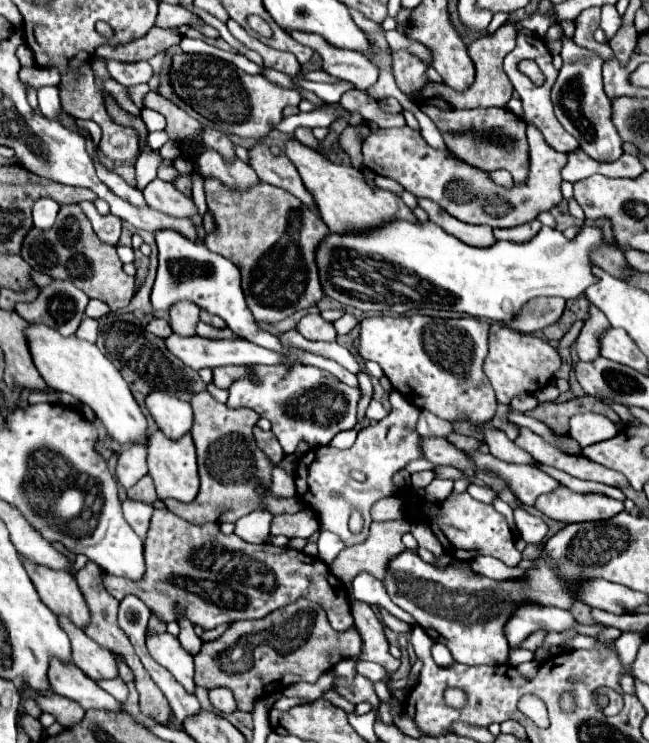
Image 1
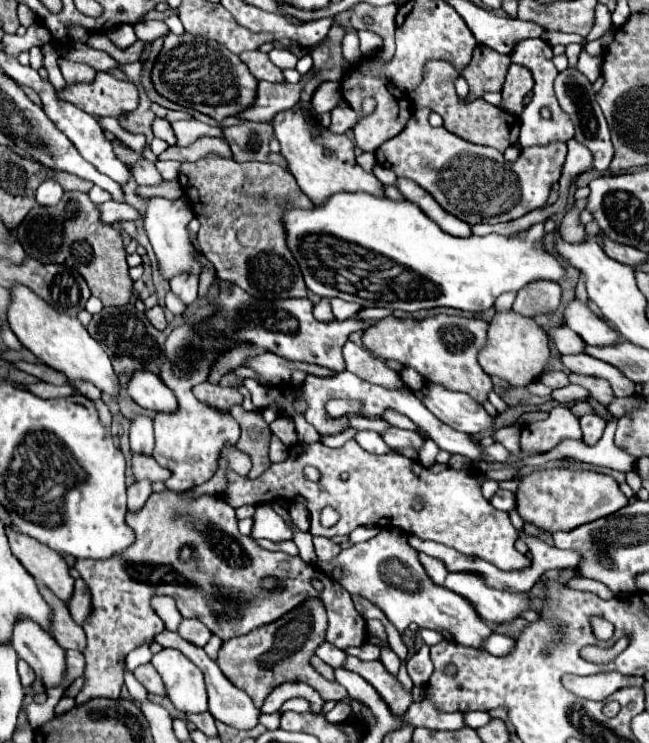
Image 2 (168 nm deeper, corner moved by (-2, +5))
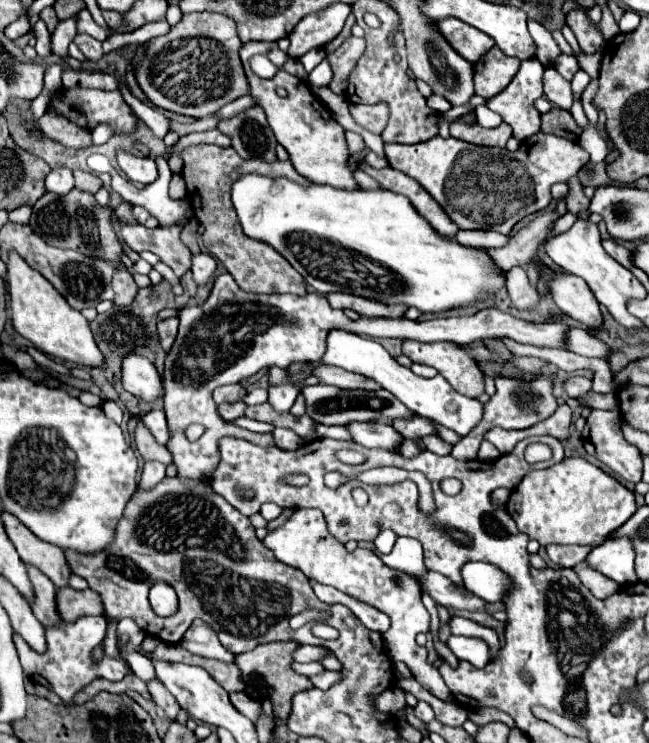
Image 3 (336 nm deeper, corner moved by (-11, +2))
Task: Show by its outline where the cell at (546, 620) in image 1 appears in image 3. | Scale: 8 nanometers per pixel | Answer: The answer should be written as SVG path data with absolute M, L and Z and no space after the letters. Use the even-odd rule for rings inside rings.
M427 572L425 576L419 576L419 582L423 590L429 592L429 596L449 608L455 610L469 610L469 612L485 612L487 602L473 592L469 592L461 584L453 584L439 572Z

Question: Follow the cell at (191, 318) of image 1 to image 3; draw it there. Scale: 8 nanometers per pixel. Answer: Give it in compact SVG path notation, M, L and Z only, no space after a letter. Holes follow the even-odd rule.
M207 252L195 254L193 256L193 266L191 266L191 274L193 274L195 284L205 286L207 280L213 276L215 268L217 268L217 262L215 262L215 258L211 258L211 254L207 254Z

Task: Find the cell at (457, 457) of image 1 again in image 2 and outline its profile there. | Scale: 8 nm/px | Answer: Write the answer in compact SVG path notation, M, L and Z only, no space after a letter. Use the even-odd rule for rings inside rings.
M388 427L382 433L382 439L390 447L414 447L416 451L420 451L420 447L424 445L424 439L418 433L404 431L404 429L398 429L398 427Z

